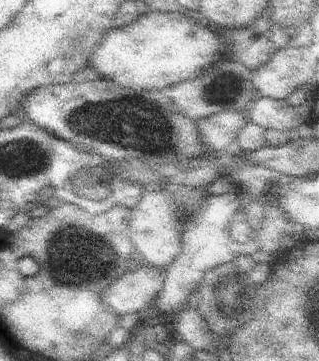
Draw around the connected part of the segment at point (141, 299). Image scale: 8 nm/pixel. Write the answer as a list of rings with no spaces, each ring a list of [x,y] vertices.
[[[142,263],[138,269],[126,271],[122,277],[112,281],[110,287],[102,291],[102,301],[120,317],[126,313],[140,313],[154,307],[160,291],[164,289],[166,275],[168,269]]]

